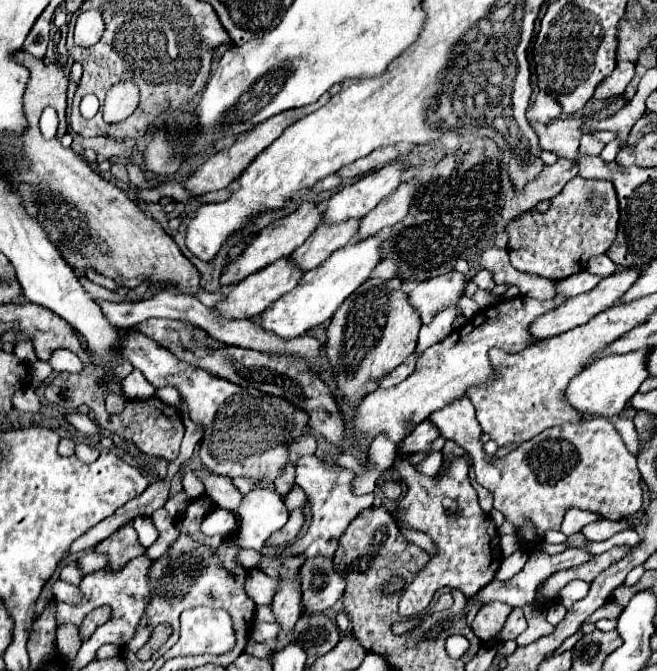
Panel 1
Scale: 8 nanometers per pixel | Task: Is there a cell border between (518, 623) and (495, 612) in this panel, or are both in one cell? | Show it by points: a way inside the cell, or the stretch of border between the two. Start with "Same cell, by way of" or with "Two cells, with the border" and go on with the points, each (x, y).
Two cells, with the border (500, 641), (500, 633), (502, 632), (502, 629), (504, 628), (505, 622), (507, 621), (507, 618), (510, 616), (510, 613), (512, 613), (513, 608)

